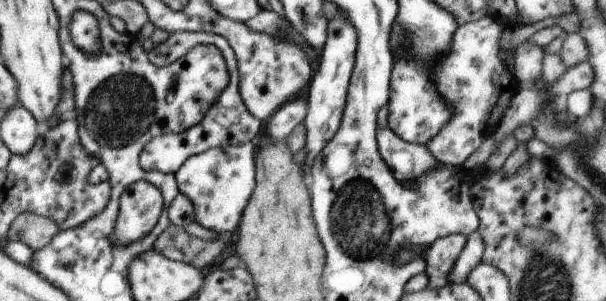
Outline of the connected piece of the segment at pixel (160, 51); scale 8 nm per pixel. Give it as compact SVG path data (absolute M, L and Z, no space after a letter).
M172 33L164 43L156 45L150 53L148 53L148 61L154 63L156 67L168 67L170 63L178 61L180 57L184 57L186 53L190 53L194 47L198 45L214 45L224 61L226 61L226 69L228 69L228 85L224 89L224 93L220 93L220 97L214 101L214 105L210 107L210 111L204 115L204 119L186 129L182 135L164 135L164 137L158 137L158 139L152 139L150 143L144 145L144 149L140 151L140 157L138 157L138 163L144 171L160 171L160 173L166 173L166 175L174 175L180 165L188 159L188 157L194 157L194 155L200 155L208 149L220 149L220 147L232 147L232 145L246 145L246 143L252 143L256 139L256 133L260 131L260 127L264 127L264 123L256 117L250 115L250 111L246 109L246 103L244 99L240 97L240 75L238 75L238 63L236 63L236 57L234 57L234 51L230 49L228 41L224 37L218 37L218 35L212 35L212 33Z

